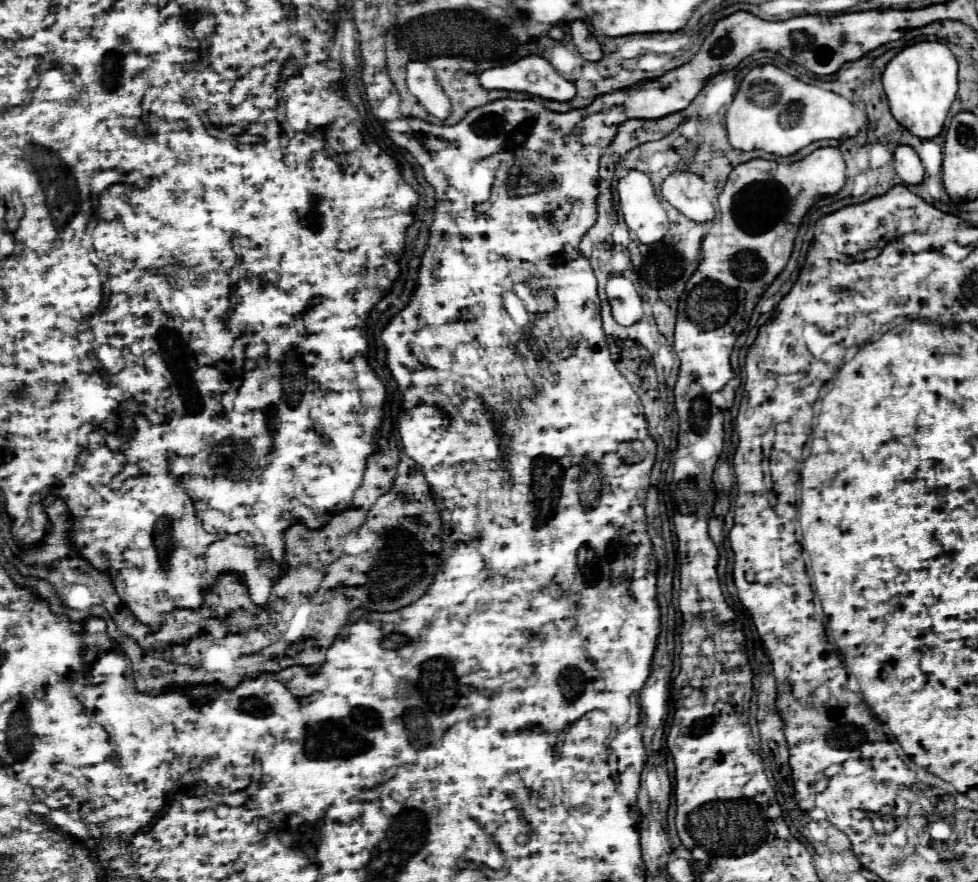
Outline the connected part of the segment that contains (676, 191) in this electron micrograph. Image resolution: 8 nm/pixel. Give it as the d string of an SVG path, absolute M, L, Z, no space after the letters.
M679 171L671 173L661 187L663 199L673 205L679 213L697 223L713 221L715 209L705 195L705 183L699 175Z

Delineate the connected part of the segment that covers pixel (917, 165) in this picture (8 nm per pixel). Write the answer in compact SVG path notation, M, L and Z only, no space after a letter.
M907 145L897 147L893 153L893 159L895 159L895 171L903 179L905 185L919 185L923 181L923 177L925 177L923 163L911 147L907 147Z

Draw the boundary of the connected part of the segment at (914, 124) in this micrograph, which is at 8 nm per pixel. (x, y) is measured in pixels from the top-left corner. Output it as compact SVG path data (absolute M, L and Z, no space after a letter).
M923 41L897 53L883 71L883 89L887 93L893 117L915 137L935 139L957 97L957 59L945 43Z

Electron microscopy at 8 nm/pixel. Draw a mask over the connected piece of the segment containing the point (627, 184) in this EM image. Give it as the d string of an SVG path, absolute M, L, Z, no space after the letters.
M629 171L619 179L617 191L625 223L635 237L645 245L661 241L669 229L669 221L649 177L641 171Z

